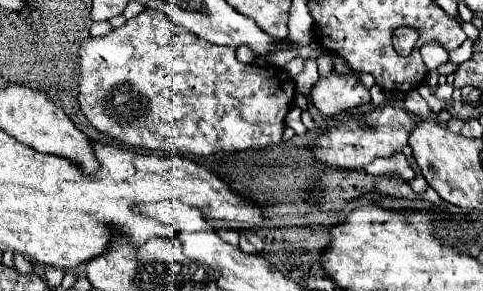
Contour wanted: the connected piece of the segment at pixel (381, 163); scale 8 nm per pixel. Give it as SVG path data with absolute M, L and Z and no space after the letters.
M393 153L393 157L381 157L373 161L369 167L365 167L367 173L371 175L383 175L383 173L399 173L407 181L415 177L415 171L409 167L407 159L403 153Z

